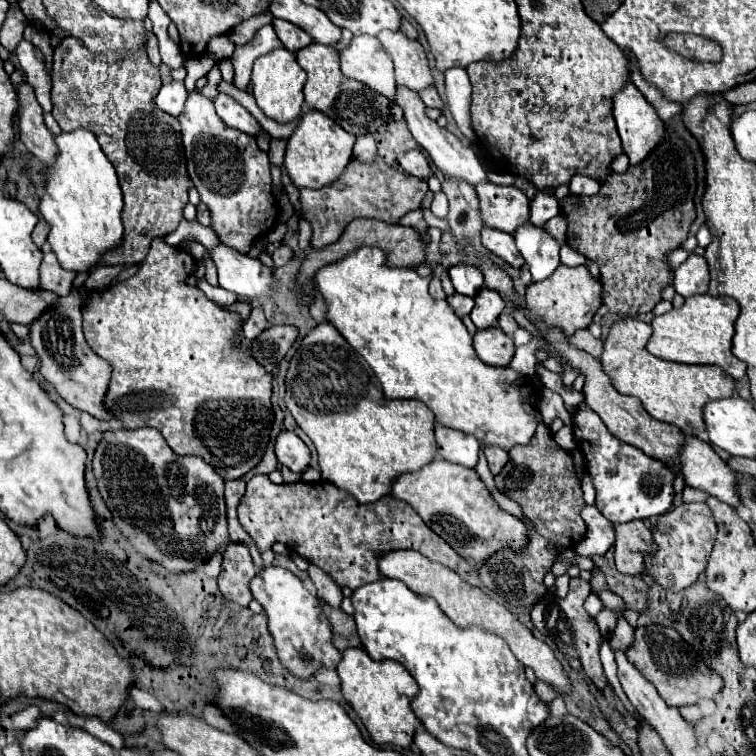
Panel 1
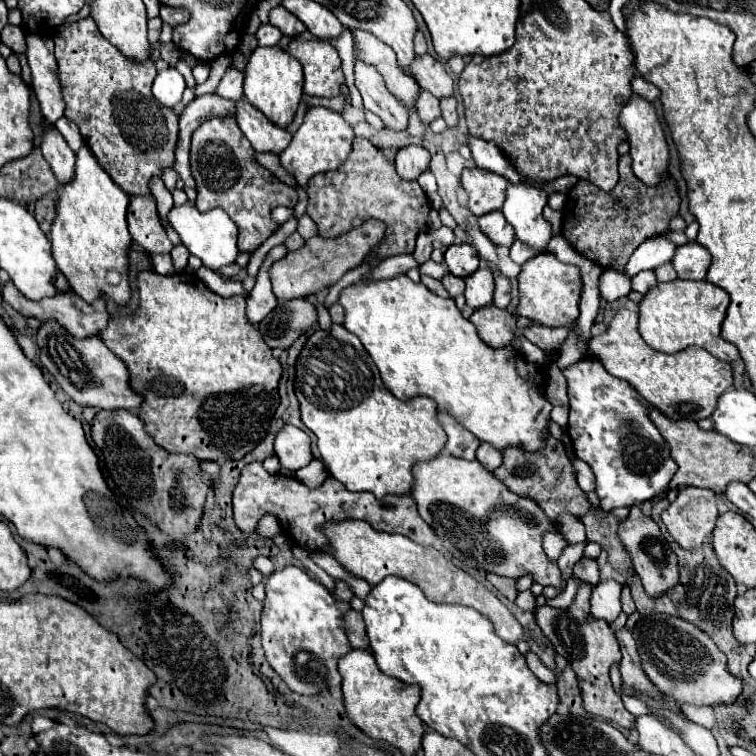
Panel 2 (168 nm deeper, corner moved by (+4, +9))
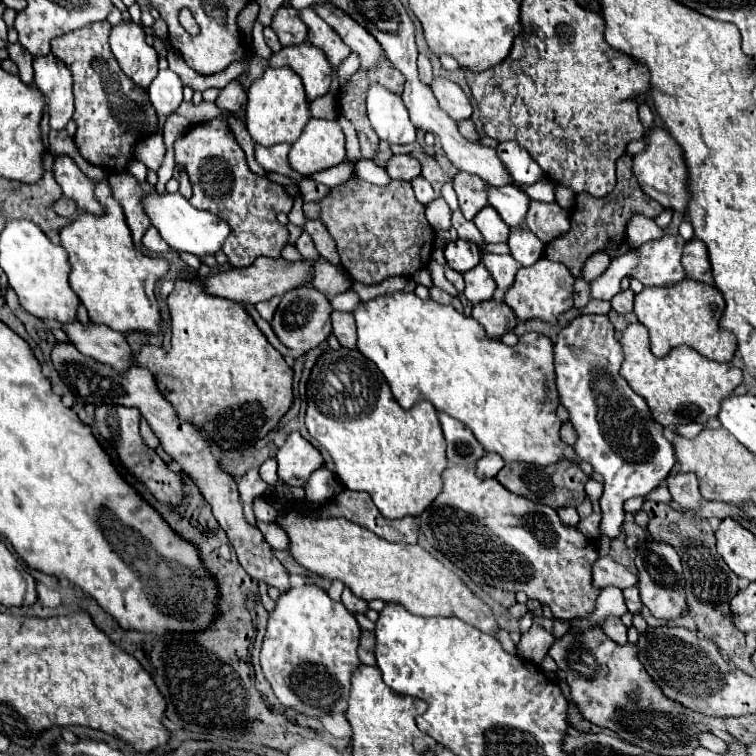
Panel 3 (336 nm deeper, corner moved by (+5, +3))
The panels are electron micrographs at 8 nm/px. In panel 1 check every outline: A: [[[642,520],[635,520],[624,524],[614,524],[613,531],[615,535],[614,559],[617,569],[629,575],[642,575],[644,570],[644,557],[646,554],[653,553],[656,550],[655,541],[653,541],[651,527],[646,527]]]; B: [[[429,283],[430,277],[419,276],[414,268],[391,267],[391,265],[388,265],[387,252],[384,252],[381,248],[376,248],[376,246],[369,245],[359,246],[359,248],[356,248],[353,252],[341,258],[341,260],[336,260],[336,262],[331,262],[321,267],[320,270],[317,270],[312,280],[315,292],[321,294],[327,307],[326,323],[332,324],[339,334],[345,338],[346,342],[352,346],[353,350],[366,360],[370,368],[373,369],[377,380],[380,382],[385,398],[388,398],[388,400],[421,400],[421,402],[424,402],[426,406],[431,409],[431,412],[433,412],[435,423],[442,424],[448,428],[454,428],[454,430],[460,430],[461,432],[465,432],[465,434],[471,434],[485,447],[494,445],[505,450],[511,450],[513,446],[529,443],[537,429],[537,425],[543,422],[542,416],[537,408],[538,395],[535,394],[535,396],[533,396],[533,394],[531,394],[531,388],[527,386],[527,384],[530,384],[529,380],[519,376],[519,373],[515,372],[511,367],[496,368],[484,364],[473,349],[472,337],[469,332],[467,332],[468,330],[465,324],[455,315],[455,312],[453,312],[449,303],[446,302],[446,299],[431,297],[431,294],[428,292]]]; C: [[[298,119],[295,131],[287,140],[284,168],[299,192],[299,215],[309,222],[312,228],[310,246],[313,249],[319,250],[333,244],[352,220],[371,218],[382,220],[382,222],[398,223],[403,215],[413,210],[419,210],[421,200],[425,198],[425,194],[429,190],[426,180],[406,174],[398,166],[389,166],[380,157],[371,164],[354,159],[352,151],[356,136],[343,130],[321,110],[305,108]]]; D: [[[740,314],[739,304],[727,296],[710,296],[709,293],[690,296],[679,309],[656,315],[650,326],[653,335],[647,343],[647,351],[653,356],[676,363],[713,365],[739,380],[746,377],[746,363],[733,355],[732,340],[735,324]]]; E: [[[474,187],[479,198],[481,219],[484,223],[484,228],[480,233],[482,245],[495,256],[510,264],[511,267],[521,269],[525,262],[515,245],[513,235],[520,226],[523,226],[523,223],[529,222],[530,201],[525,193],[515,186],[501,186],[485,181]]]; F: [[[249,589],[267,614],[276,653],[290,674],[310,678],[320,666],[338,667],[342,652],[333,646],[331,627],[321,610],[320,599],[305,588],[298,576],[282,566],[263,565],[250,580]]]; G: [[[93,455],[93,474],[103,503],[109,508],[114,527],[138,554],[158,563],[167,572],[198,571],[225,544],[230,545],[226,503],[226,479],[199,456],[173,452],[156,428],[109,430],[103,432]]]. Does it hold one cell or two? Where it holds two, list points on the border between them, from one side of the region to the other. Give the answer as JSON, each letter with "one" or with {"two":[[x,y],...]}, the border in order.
{"A":"one","B":"one","C":{"two":[[352,157],[342,172],[323,187],[301,187],[298,189]]},"D":"one","E":{"two":[[484,226],[495,227],[512,235]]},"F":"one","G":"one"}

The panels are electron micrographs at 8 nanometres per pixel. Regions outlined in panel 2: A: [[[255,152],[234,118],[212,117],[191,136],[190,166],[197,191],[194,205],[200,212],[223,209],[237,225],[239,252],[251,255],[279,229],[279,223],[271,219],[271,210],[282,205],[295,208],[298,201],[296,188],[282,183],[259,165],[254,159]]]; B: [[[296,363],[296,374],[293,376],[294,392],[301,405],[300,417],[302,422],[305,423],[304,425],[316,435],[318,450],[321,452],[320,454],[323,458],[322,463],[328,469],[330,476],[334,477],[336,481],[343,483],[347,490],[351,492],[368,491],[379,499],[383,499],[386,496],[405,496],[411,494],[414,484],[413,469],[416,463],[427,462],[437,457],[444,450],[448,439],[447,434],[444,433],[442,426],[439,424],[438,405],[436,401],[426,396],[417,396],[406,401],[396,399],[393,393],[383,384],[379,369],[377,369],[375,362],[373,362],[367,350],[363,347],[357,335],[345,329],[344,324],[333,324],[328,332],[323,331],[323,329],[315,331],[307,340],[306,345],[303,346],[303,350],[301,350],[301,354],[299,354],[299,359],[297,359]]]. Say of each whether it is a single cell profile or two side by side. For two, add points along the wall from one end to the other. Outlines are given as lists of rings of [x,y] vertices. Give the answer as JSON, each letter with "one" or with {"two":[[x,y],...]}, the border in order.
{"A":"one","B":"one"}

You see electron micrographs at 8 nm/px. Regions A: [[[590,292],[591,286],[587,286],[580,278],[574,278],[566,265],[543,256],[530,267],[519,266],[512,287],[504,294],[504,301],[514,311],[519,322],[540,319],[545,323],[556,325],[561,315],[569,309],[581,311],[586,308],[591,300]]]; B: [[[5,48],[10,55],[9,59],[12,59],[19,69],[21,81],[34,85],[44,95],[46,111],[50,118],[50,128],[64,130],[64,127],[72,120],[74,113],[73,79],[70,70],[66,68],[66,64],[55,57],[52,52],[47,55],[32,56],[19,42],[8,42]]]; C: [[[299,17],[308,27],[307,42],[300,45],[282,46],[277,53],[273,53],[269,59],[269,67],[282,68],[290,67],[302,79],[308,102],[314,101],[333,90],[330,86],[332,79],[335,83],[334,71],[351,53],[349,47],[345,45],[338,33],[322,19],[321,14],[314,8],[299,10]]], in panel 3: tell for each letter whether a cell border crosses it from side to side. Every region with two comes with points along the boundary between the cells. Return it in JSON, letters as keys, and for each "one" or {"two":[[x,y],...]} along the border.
{"A":{"two":[[577,278],[573,284],[573,307]]},"B":{"two":[[34,56],[32,60],[33,84]]},"C":{"two":[[307,42],[317,46],[325,54],[327,61],[334,70]]}}

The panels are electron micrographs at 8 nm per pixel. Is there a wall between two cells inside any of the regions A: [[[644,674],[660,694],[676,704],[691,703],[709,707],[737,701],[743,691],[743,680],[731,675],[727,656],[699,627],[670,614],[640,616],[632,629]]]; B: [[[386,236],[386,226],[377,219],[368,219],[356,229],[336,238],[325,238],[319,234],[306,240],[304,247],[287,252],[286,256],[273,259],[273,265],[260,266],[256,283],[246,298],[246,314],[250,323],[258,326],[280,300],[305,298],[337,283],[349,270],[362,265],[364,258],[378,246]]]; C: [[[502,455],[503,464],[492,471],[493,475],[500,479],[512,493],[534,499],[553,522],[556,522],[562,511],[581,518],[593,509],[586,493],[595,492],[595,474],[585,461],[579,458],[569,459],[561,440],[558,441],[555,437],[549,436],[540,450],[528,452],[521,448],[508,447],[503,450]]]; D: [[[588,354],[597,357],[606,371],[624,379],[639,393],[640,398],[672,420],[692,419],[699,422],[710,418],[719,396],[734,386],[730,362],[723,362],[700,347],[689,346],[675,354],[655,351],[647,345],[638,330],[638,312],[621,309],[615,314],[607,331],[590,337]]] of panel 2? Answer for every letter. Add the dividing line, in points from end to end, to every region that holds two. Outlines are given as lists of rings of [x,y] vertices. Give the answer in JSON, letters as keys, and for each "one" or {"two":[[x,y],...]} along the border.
{"A":"one","B":{"two":[[269,265],[267,268],[268,279],[272,293],[278,301]]},"C":{"two":[[572,460],[571,464],[576,475],[576,481],[585,493]]},"D":"one"}

